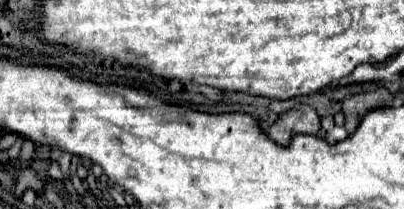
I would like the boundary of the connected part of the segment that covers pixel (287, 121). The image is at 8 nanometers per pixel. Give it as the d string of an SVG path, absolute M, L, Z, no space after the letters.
M302 105L298 109L292 109L292 111L280 115L280 119L270 127L268 137L278 145L288 147L292 137L298 133L304 133L304 135L320 133L320 117L308 105Z

